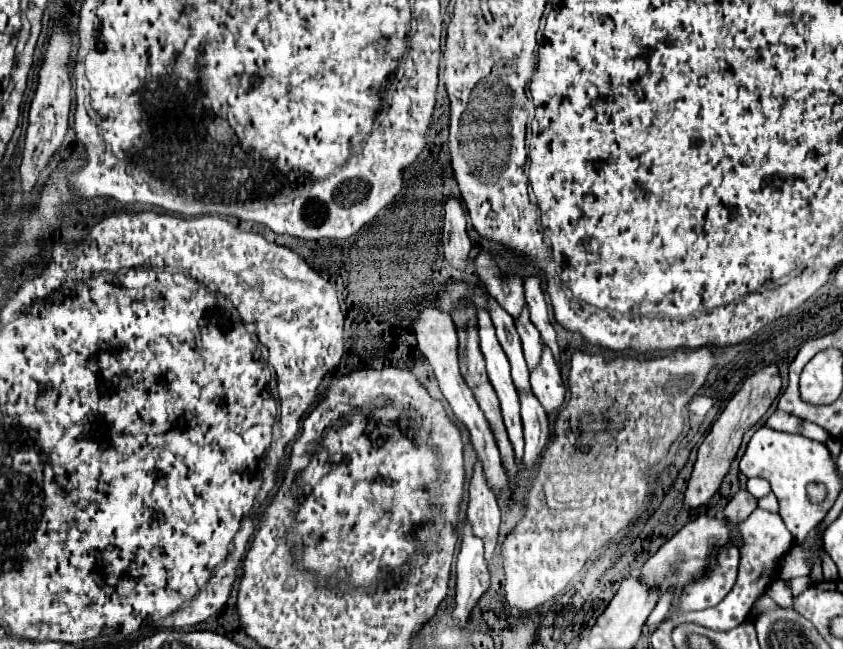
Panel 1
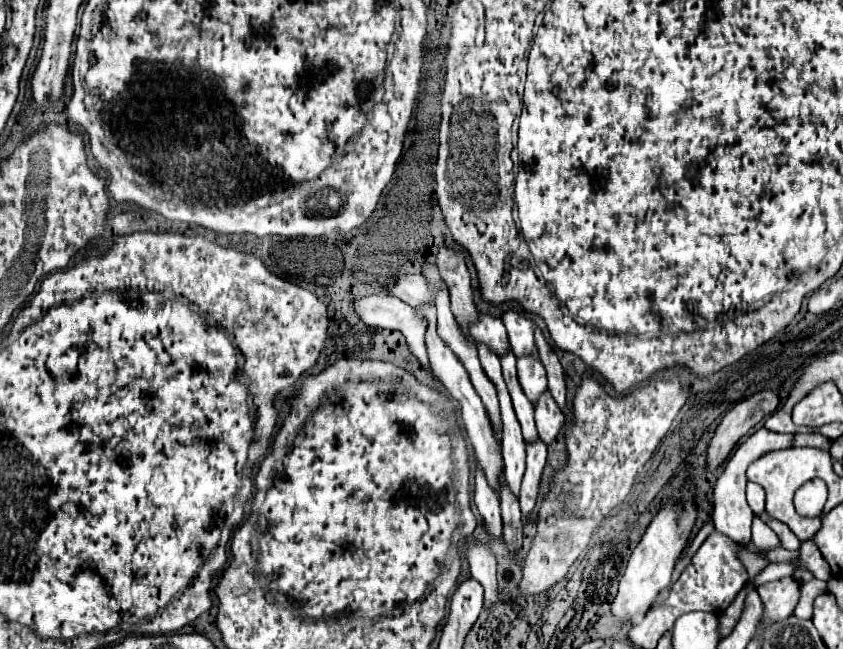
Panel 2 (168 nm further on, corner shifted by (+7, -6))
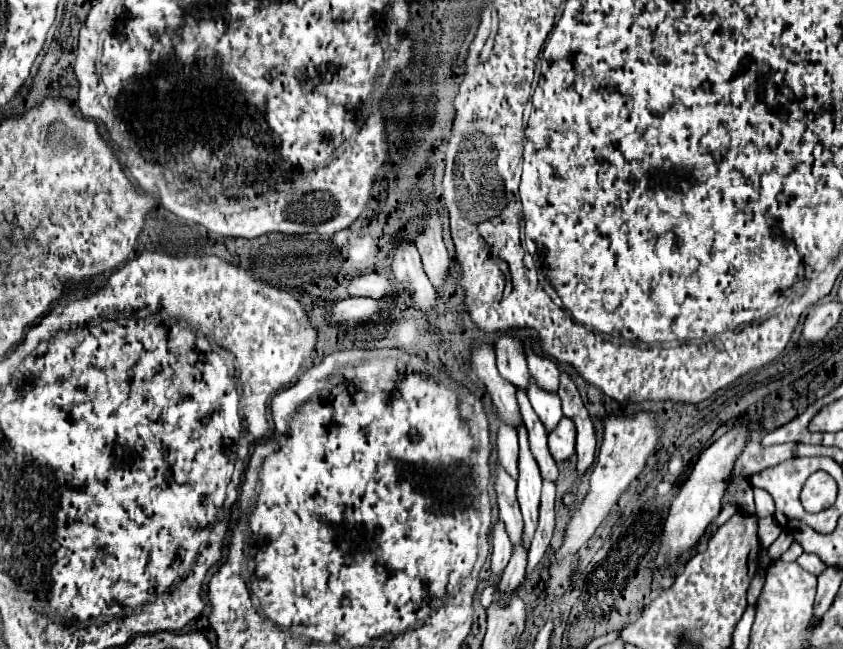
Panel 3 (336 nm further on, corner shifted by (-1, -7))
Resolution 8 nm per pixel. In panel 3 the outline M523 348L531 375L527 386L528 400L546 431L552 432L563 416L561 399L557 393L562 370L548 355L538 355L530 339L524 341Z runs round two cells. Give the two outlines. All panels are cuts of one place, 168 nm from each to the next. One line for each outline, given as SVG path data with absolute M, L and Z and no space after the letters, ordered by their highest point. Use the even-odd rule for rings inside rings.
M530 339L524 341L523 348L525 348L527 367L531 377L535 377L543 389L558 392L559 375L562 370L555 364L554 359L546 354L538 355L534 351L534 343Z
M530 377L527 396L535 415L540 418L544 427L546 427L546 431L552 432L552 428L556 427L557 422L560 422L563 416L561 399L558 393L543 389L535 377Z

